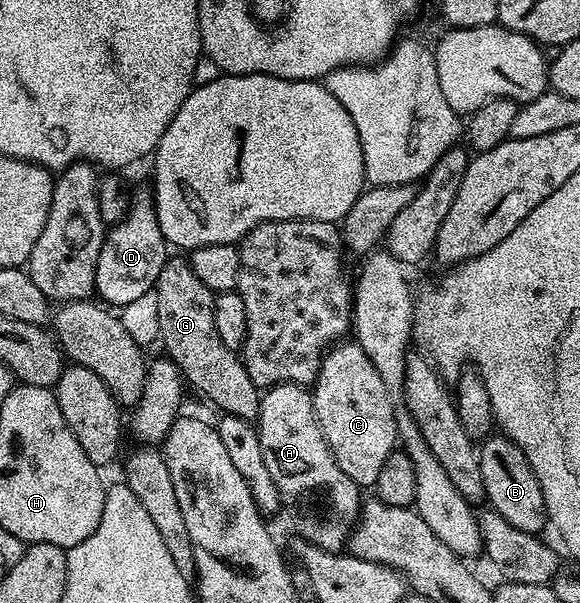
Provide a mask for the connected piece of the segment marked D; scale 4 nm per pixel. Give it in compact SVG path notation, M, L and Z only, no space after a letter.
M140 191L136 196L131 196L130 203L124 220L105 234L96 266L95 294L100 294L99 298L105 304L116 309L153 290L162 265L170 257L169 244L164 242L164 234L158 225L153 196Z

